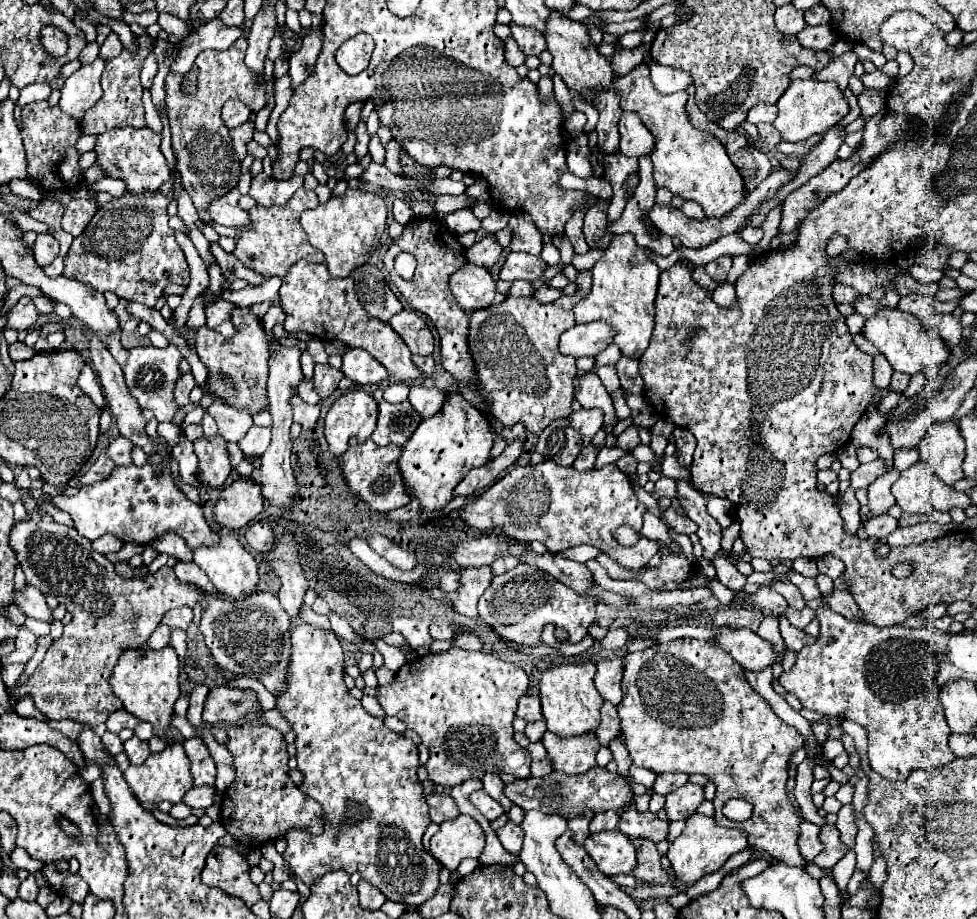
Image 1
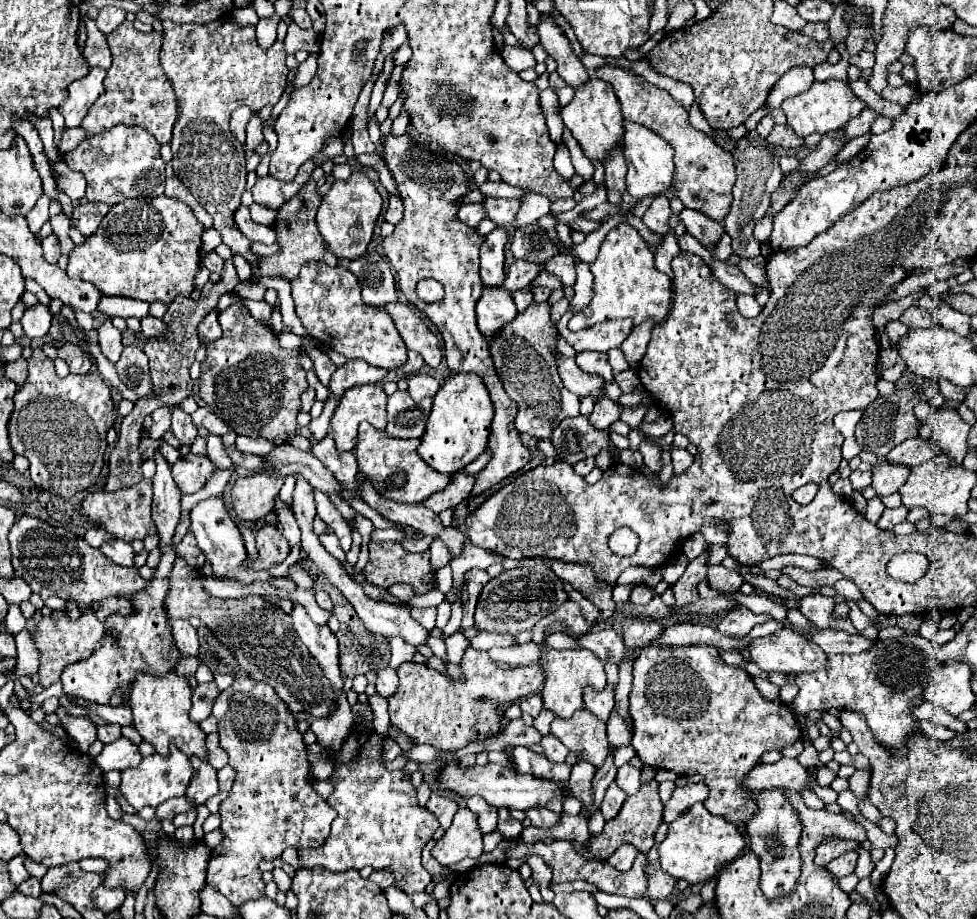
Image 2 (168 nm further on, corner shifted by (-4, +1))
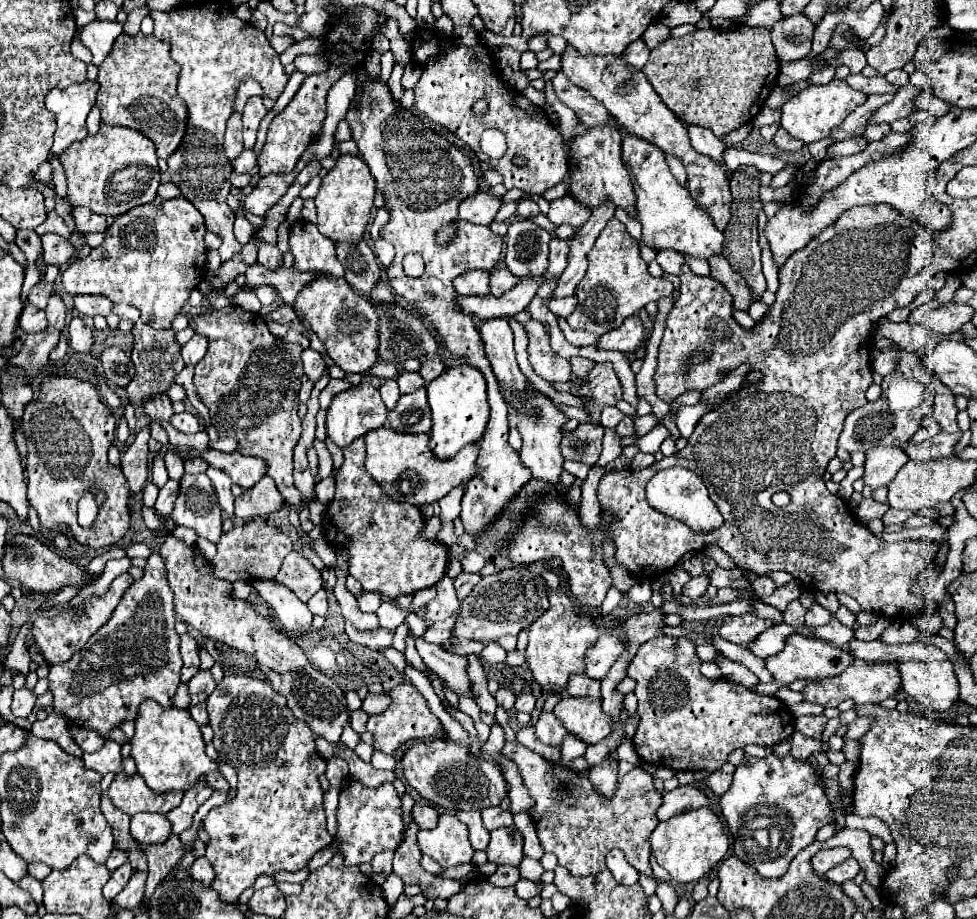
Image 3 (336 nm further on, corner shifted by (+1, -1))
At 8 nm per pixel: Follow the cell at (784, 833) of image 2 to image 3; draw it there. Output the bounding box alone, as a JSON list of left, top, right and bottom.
[719,755,835,879]

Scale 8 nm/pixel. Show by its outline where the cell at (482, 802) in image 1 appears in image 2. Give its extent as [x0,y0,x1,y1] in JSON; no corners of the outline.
[466,797,496,835]

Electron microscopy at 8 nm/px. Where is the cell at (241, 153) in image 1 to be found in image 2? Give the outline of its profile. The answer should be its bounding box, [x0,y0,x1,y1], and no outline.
[246,111,264,151]

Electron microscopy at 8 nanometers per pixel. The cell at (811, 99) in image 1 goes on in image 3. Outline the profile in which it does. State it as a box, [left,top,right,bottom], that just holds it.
[781,79,867,143]

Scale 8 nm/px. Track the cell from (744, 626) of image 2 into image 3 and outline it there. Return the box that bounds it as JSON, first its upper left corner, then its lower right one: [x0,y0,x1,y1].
[719,613,771,647]

